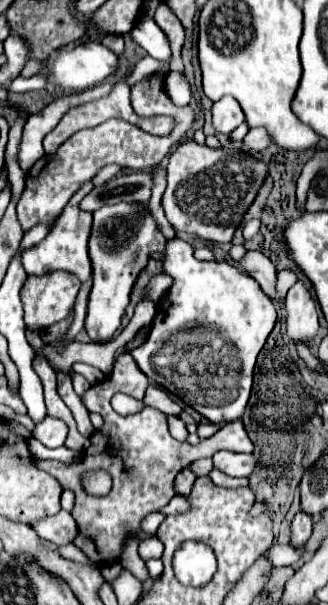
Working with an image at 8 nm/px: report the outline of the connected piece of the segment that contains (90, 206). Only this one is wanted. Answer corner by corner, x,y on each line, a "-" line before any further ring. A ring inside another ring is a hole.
133,172
121,174
111,178
103,186
95,186
81,202
79,208
85,212
95,212
103,204
117,204
117,202
149,202
153,186
151,172

